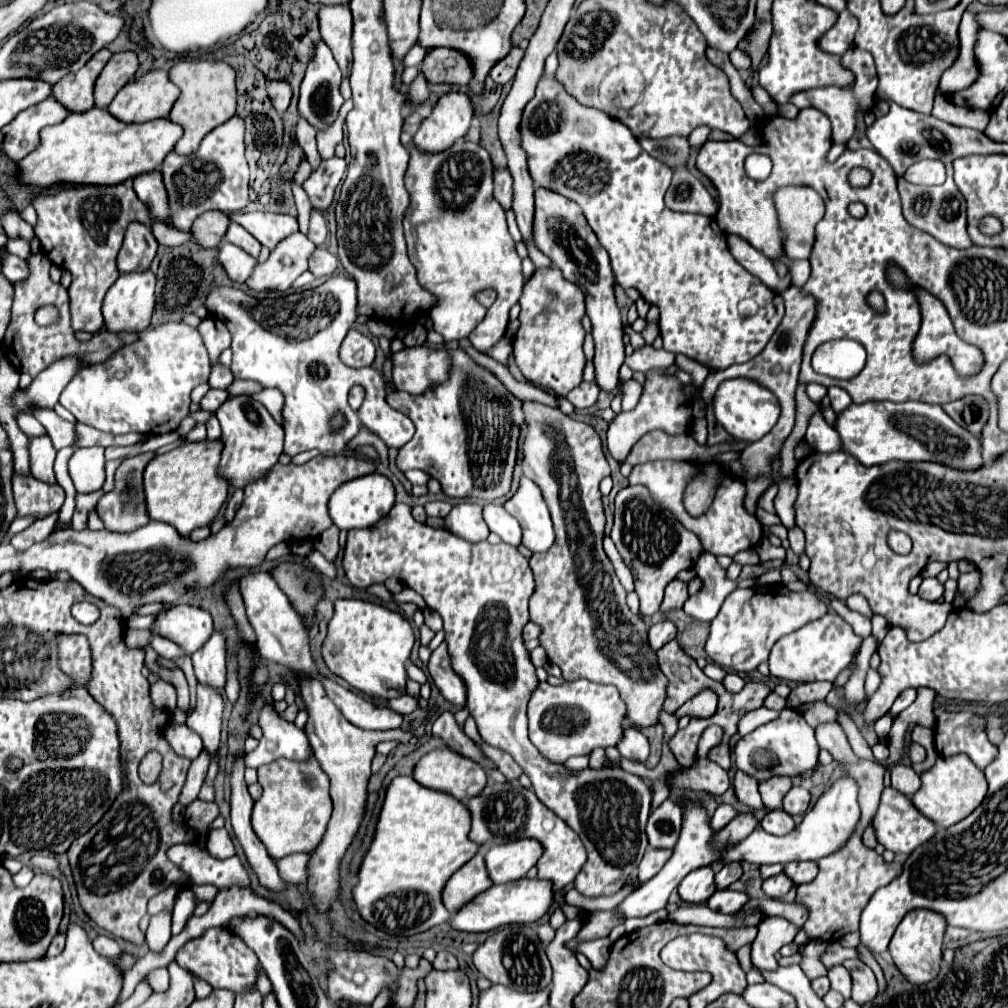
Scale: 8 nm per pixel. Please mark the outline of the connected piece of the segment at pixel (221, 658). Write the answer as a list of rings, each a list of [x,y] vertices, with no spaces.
[[[215,630],[203,648],[191,656],[195,676],[199,682],[205,682],[219,692],[225,686],[225,636],[223,632]]]

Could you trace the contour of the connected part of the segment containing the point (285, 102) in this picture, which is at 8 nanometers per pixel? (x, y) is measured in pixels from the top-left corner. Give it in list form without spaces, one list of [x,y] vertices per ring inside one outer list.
[[[283,78],[269,80],[269,88],[267,90],[269,90],[269,98],[271,98],[275,110],[279,114],[283,114],[287,110],[287,106],[289,106],[289,100],[291,100],[291,86],[289,86],[289,82],[283,80]]]

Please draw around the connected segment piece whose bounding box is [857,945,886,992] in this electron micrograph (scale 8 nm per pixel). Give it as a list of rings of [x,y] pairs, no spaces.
[[[859,945],[857,949],[859,952],[860,960],[873,970],[877,978],[878,992],[884,992],[886,988],[886,981],[880,965],[878,964],[872,953],[867,950],[863,945]]]

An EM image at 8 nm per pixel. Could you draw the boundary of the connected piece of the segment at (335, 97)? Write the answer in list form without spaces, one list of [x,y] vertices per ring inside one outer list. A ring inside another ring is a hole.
[[[319,42],[317,52],[313,56],[313,60],[307,66],[307,74],[303,78],[301,84],[301,98],[299,98],[299,114],[301,118],[305,118],[313,128],[317,130],[325,130],[327,126],[331,126],[337,116],[339,116],[339,108],[343,104],[343,96],[339,92],[339,84],[341,84],[341,70],[331,54],[331,50],[325,46],[325,42]]]

